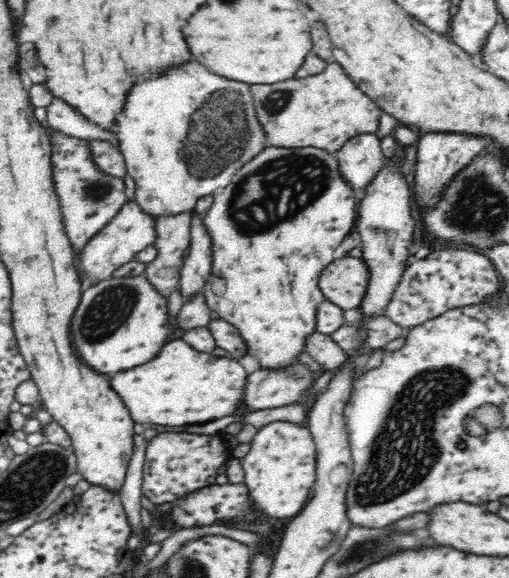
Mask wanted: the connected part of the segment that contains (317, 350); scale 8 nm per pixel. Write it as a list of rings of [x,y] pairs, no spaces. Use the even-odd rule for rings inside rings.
[[[314,331],[304,341],[305,352],[321,367],[336,370],[349,360],[349,354],[332,340],[330,335]]]

